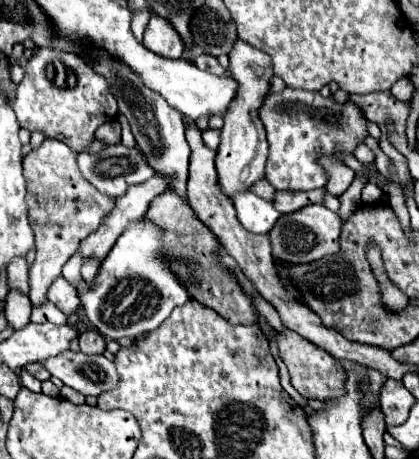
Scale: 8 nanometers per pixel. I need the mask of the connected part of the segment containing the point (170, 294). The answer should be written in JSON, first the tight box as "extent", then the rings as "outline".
{"extent":[80,217,190,339],"outline":[[[140,217],[118,237],[112,251],[102,261],[94,283],[82,287],[80,299],[88,321],[106,339],[136,339],[138,335],[158,329],[174,307],[184,305],[190,299],[190,293],[172,271],[164,229],[148,217]]]}

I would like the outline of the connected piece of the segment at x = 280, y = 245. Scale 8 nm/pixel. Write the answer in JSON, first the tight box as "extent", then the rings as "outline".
{"extent":[270,205,342,263],"outline":[[[308,205],[296,213],[288,213],[282,215],[280,221],[274,225],[274,229],[270,231],[270,239],[272,239],[272,249],[274,249],[274,257],[278,261],[286,261],[286,263],[312,263],[318,261],[320,257],[326,255],[334,255],[336,251],[340,251],[340,229],[342,229],[342,221],[340,215],[326,209],[324,205]]]}

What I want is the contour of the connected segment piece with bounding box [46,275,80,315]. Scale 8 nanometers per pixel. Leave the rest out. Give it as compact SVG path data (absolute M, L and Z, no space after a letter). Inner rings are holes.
M60 275L48 289L48 301L52 301L54 305L58 305L58 309L66 315L74 313L78 307L80 307L80 299L78 299L78 293L76 289Z

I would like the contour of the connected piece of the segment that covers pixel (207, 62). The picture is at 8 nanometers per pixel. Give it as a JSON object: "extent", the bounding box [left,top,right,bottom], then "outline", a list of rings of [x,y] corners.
{"extent":[194,55,224,75],"outline":[[[198,55],[194,63],[196,63],[200,69],[208,71],[208,73],[214,73],[214,75],[224,73],[224,69],[220,67],[220,63],[218,63],[218,61],[216,61],[216,57],[212,57],[212,55]]]}

